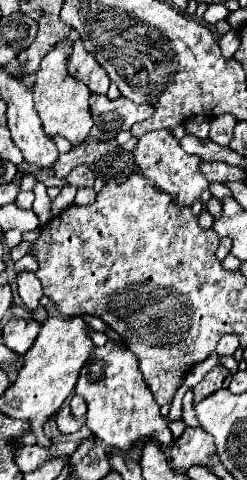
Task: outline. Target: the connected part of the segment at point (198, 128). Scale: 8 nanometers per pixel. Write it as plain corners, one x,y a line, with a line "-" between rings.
199,115
199,117
193,117
189,121
185,121
185,127
187,127
187,133
199,137
199,139
207,139
207,129
209,129
209,119
205,115

